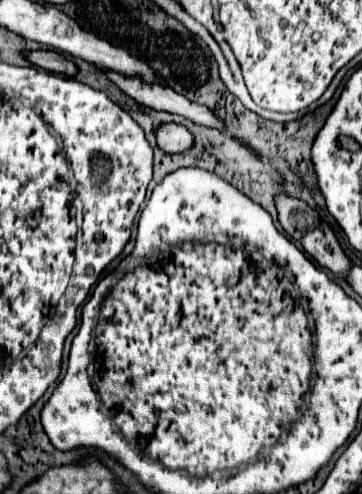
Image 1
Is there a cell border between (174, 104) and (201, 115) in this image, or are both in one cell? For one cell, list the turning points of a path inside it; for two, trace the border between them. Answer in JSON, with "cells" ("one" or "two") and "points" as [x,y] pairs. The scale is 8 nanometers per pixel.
{"cells":"one","points":[[187,111]]}

